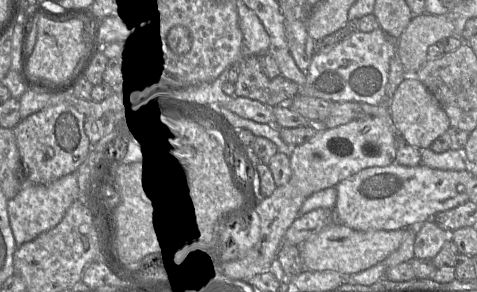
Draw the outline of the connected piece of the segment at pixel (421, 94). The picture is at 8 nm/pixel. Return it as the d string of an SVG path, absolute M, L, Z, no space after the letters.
M407 76L398 86L390 102L390 114L397 133L407 144L418 149L430 148L431 144L451 127L440 103L426 86L413 76Z

